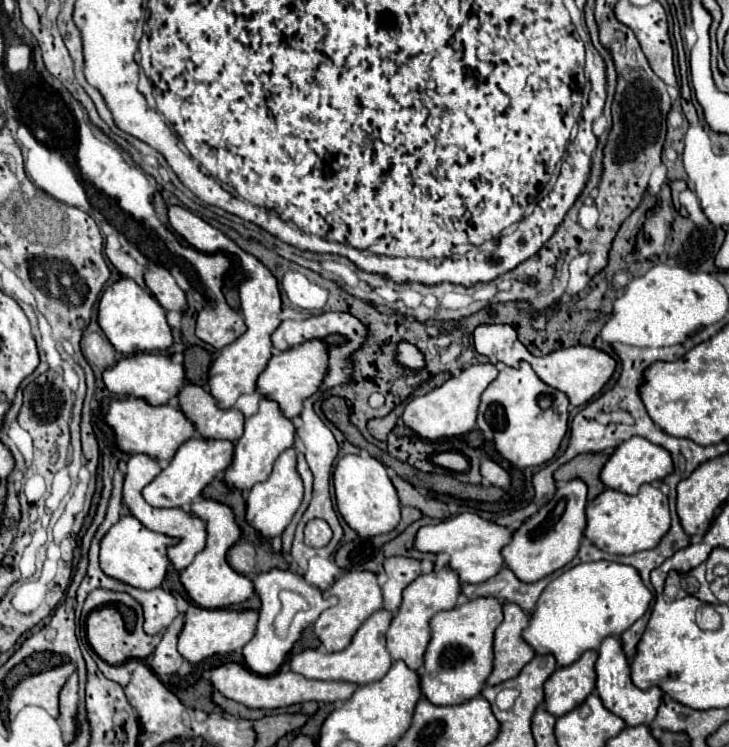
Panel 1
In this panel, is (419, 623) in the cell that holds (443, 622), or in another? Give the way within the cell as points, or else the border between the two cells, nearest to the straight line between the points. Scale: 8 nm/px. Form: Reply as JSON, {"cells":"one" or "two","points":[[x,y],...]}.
{"cells":"two","points":[[419,672],[423,667],[425,652],[431,639],[431,618],[443,610],[452,610],[459,603]]}

